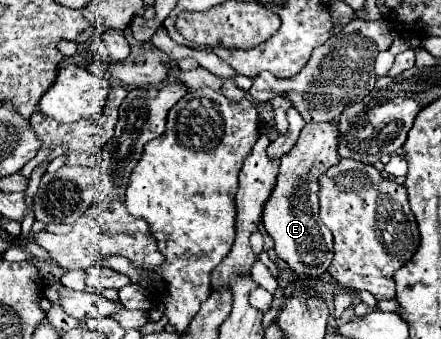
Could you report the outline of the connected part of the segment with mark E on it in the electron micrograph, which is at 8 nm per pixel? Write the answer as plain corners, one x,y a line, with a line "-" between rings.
334,122
306,124
300,140
290,154
280,160
280,174
272,190
272,198
264,206
264,228
274,238
276,254
294,274
306,274
304,280
318,280
332,264
332,232
318,214
318,178
338,162
338,130

